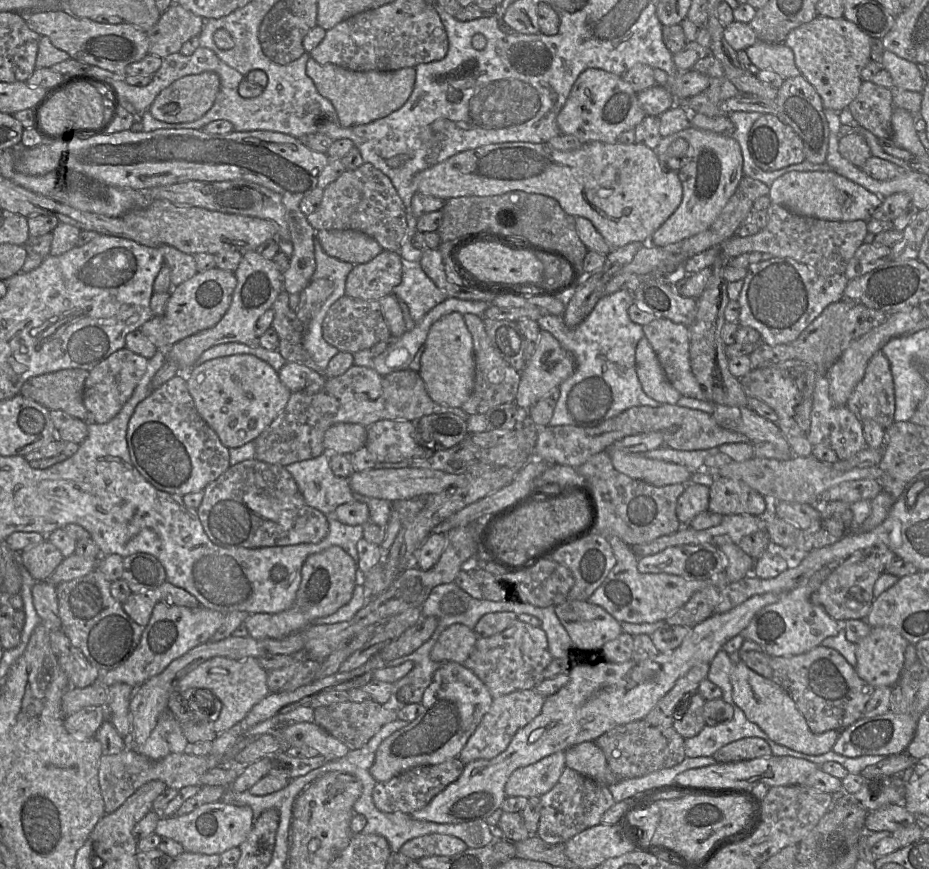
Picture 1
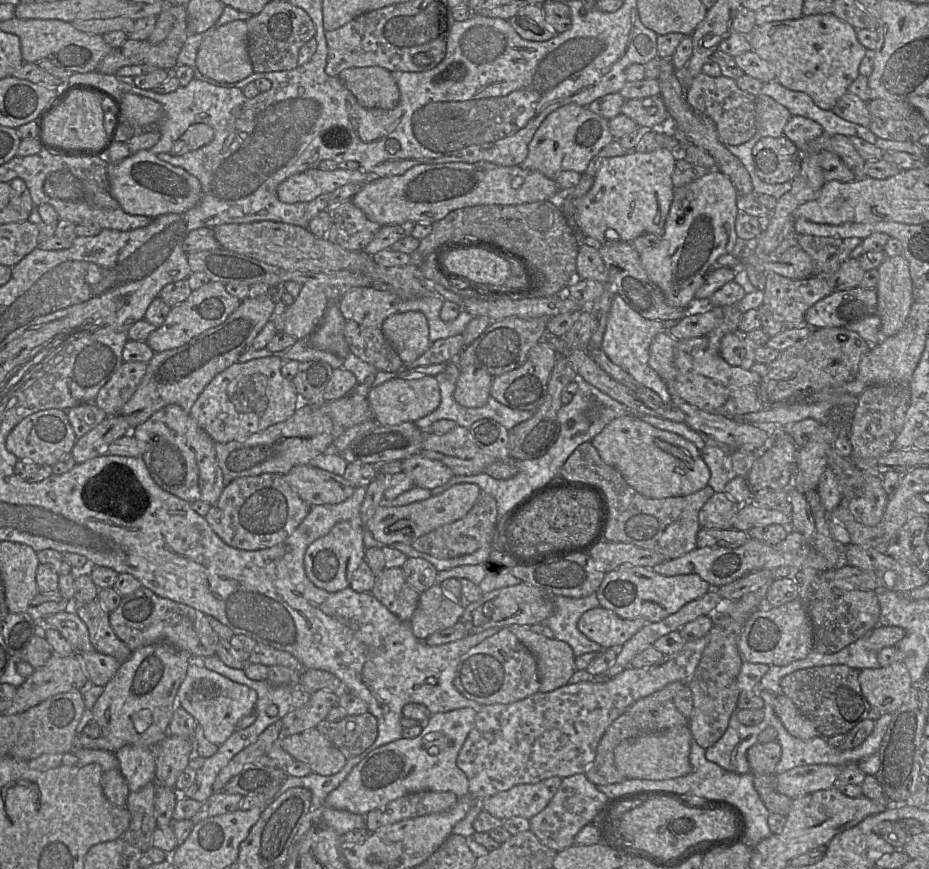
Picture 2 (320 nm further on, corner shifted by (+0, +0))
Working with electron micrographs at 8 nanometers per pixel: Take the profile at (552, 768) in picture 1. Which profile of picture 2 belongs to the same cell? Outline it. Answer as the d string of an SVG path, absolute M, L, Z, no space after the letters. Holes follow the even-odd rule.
M554 776L537 783L515 785L506 791L501 791L482 799L482 810L489 812L491 815L501 820L514 816L530 819L548 805L550 800L556 794L561 782L562 778Z

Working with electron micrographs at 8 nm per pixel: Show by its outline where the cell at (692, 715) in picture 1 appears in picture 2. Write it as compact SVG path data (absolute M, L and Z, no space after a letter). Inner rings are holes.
M765 584L755 591L745 594L740 600L718 602L712 618L712 628L696 671L689 681L692 692L693 710L688 720L692 738L702 748L714 745L725 733L730 717L737 709L739 698L738 674L742 658L738 650L738 639L749 617L767 603L767 591L770 584Z

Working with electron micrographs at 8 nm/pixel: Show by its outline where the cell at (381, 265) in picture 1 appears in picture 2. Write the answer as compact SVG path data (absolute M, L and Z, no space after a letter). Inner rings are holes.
M355 287L347 291L339 300L338 305L346 321L352 320L369 328L381 328L383 322L392 314L398 312L398 306L403 300L395 292L378 290L372 287Z

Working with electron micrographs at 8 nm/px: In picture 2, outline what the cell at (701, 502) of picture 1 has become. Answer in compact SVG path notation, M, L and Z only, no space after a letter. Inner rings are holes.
M715 492L699 511L700 528L718 530L733 528L740 507L741 505L725 492Z

